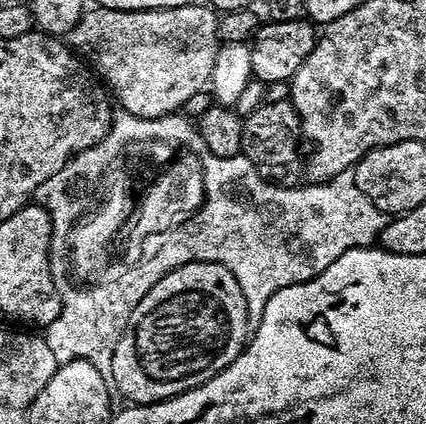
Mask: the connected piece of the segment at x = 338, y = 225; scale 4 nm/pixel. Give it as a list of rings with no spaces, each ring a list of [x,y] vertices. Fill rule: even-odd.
[[[206,154],[201,159],[201,165],[205,186],[205,199],[201,207],[185,219],[186,223],[178,222],[160,240],[162,243],[154,249],[153,255],[146,254],[140,261],[130,262],[126,271],[121,271],[114,279],[105,279],[94,287],[76,287],[62,277],[56,280],[62,311],[55,321],[44,328],[43,338],[55,353],[58,365],[82,359],[95,365],[101,375],[111,376],[111,357],[115,357],[115,345],[119,345],[119,337],[123,337],[127,321],[131,313],[135,313],[135,305],[139,305],[139,301],[143,301],[143,297],[151,293],[151,289],[164,275],[188,263],[218,263],[231,269],[231,277],[239,281],[239,289],[243,289],[243,297],[247,301],[250,332],[255,332],[261,324],[267,301],[271,301],[271,297],[279,293],[279,289],[287,289],[287,285],[313,279],[323,273],[323,269],[327,269],[331,261],[339,261],[339,257],[343,257],[343,253],[353,247],[376,244],[387,222],[385,212],[366,197],[363,189],[359,189],[353,179],[352,170],[339,173],[328,183],[301,187],[302,185],[282,185],[265,178],[255,164],[242,154],[235,157]]]

